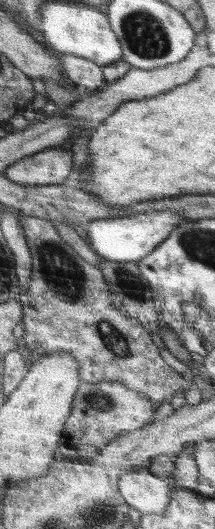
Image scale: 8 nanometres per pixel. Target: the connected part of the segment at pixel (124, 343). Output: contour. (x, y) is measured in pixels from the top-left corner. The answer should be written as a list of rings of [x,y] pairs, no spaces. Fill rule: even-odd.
[[[20,211],[18,221],[24,229],[28,247],[31,249],[30,256],[32,256],[32,271],[28,278],[28,287],[24,293],[17,296],[23,307],[22,321],[25,335],[22,340],[26,346],[42,356],[46,353],[70,353],[78,361],[78,371],[83,383],[98,383],[100,380],[124,382],[128,388],[150,396],[154,410],[158,409],[160,403],[166,399],[172,399],[178,391],[186,393],[191,382],[176,373],[160,357],[160,351],[156,349],[152,337],[144,333],[144,328],[140,327],[139,321],[122,317],[122,313],[114,309],[110,301],[108,285],[104,285],[104,272],[98,269],[98,266],[90,265],[82,259],[80,254],[62,239],[52,222],[36,216],[27,216]]]

